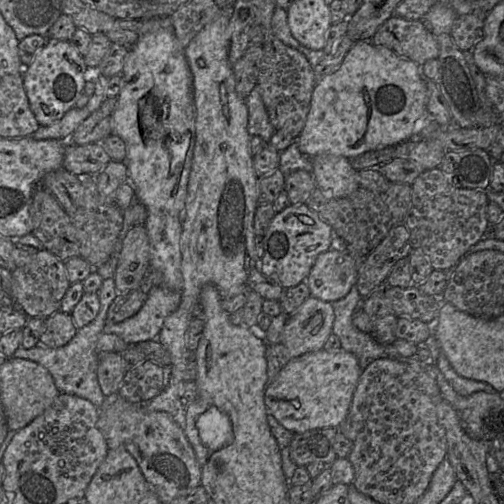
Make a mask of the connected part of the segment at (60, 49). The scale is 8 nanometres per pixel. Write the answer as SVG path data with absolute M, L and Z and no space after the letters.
M47 39L33 61L25 66L23 83L29 106L40 126L50 126L58 122L83 93L84 73L87 65L84 57L69 40Z

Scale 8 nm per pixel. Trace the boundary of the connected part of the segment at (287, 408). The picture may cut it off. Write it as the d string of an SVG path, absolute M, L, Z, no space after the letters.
M341 347L331 351L321 349L291 359L265 389L267 413L292 433L339 428L348 416L362 371L356 356Z

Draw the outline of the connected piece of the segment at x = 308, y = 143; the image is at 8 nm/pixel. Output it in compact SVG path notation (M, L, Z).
M371 39L355 42L339 68L315 84L305 125L296 140L299 151L307 157L331 154L352 158L367 151L395 146L409 140L433 119L426 108L425 79L428 78L423 75L422 66L401 57L391 49L374 45Z

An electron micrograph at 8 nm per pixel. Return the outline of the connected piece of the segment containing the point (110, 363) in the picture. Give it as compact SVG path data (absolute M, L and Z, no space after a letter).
M99 353L97 378L106 397L118 393L126 372L122 353Z

